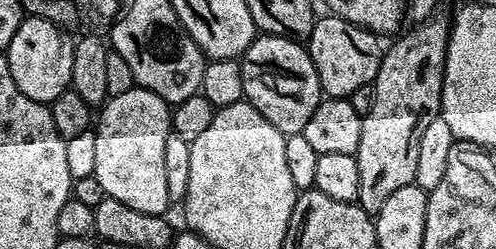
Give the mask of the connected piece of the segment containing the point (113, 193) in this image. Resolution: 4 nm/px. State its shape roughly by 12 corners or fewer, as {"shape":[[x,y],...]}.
{"shape":[[135,85],[94,131],[103,196],[165,216],[171,104]]}

